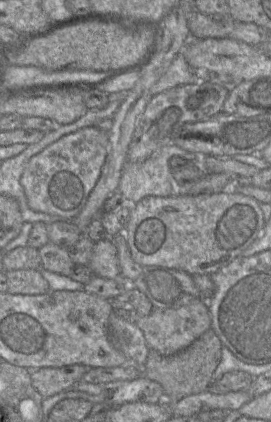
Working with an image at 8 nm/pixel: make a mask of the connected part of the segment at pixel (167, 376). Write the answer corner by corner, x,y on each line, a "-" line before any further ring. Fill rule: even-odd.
210,328
188,347
176,354
165,356
150,349
142,374
162,386
167,403
178,401
183,397
198,394
210,388
221,354
222,342
214,330

